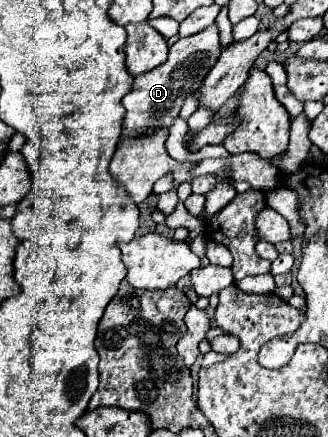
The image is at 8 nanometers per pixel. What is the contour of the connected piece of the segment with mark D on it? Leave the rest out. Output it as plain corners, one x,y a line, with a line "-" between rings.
209,26
207,30
179,38
173,46
169,46
169,58
165,64
149,70
147,74
139,74
133,80
131,92
125,94
125,120
123,120
123,132
121,138
135,138
137,134
149,134
149,130
159,128
171,128
175,118
179,116
179,110
187,96
191,96
205,80
211,66
217,62
221,54
219,44
219,30
215,26

